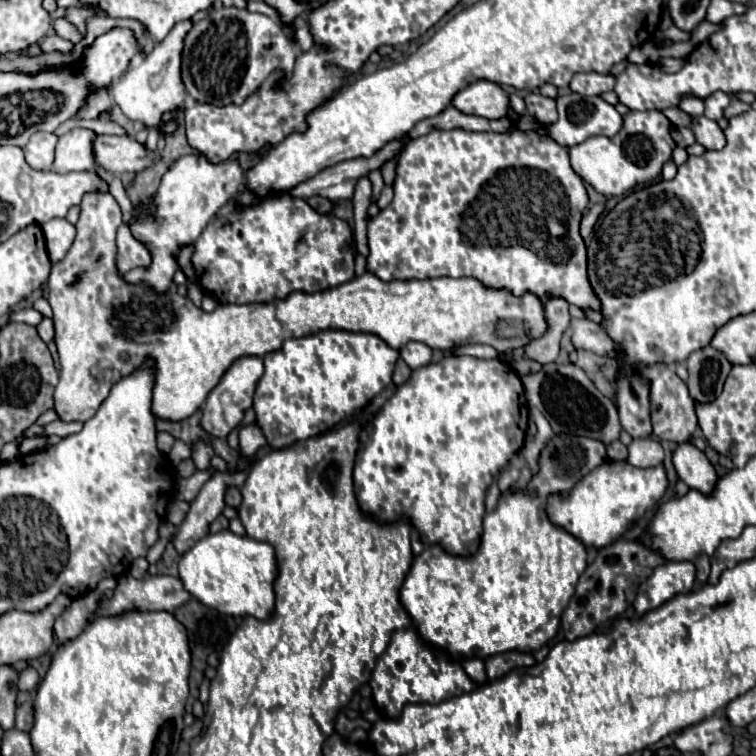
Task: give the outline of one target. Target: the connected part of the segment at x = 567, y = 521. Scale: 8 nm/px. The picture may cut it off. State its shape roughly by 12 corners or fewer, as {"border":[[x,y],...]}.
{"border":[[606,460],[550,520],[602,548],[666,492],[662,466]]}

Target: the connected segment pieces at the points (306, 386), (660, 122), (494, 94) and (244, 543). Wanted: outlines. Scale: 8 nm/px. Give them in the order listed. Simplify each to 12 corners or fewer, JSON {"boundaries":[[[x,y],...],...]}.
{"boundaries":[[[324,330],[264,356],[272,448],[318,436],[390,384],[398,350]],[[658,110],[630,112],[616,136],[568,148],[604,196],[660,178],[674,140]],[[478,80],[454,96],[464,114],[506,116],[508,96]],[[230,530],[182,554],[184,588],[236,618],[274,614],[278,558]]]}

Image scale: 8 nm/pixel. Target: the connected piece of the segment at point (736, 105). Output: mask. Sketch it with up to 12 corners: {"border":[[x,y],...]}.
{"border":[[734,99],[725,109],[724,117],[730,119],[751,110],[751,106]]}

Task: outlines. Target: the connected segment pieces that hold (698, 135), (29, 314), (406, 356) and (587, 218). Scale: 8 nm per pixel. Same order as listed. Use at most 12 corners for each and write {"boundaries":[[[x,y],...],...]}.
{"boundaries":[[[692,116],[690,130],[708,150],[726,142],[722,128],[706,116]],[[32,308],[10,314],[10,322],[36,326],[42,314]],[[408,342],[400,356],[414,370],[430,362],[432,350]],[[596,204],[583,215],[580,234],[592,235],[594,226],[604,211]]]}

